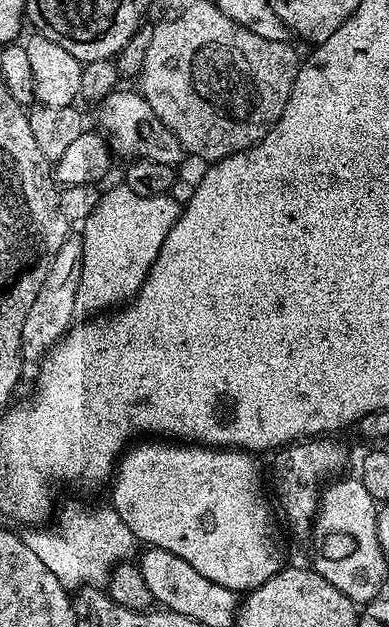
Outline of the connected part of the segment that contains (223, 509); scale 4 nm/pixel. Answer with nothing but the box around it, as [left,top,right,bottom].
[110,441,286,593]

